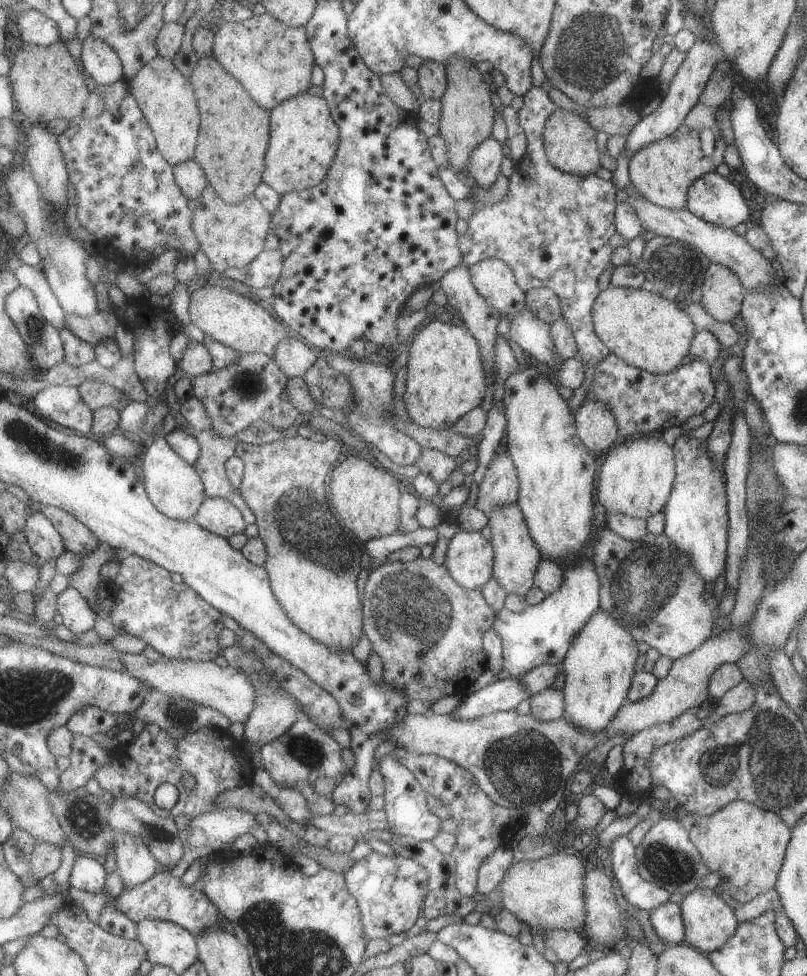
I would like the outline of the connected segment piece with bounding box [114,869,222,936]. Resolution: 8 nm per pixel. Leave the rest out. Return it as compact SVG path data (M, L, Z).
M161 869L153 878L137 887L125 887L117 892L114 901L119 912L136 923L145 919L171 921L184 926L196 936L202 935L203 931L210 930L211 927L222 927L219 920L221 912L219 916L218 906L211 902L210 897L203 894L197 885L184 886L179 877L171 874L170 869Z

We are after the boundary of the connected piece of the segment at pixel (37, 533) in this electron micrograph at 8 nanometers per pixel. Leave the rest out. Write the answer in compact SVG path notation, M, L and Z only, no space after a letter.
M32 509L25 531L33 552L42 561L57 560L68 551L62 532L46 514Z

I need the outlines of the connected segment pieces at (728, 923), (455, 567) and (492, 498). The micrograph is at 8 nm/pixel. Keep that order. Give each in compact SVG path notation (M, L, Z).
M697 887L686 894L678 905L685 942L704 954L718 949L735 932L738 925L734 911L731 911L729 905L713 889Z
M460 531L455 534L447 549L446 562L448 569L464 587L468 589L482 588L494 578L494 544L491 540L486 540L481 531Z
M509 452L499 453L480 482L474 507L488 517L497 509L518 503L520 476Z

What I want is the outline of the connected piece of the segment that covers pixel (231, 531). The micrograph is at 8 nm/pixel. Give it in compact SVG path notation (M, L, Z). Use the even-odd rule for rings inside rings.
M207 497L194 518L203 528L230 539L245 532L245 522L241 510L223 497Z

